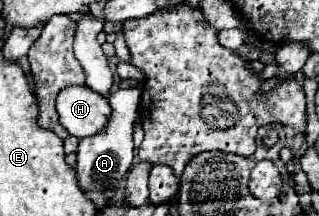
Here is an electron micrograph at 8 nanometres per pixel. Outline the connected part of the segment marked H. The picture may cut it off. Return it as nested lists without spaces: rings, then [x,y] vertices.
[[[70,85],[62,89],[56,101],[56,109],[60,123],[68,129],[70,135],[78,139],[104,131],[112,115],[108,99],[94,93],[86,85]]]

